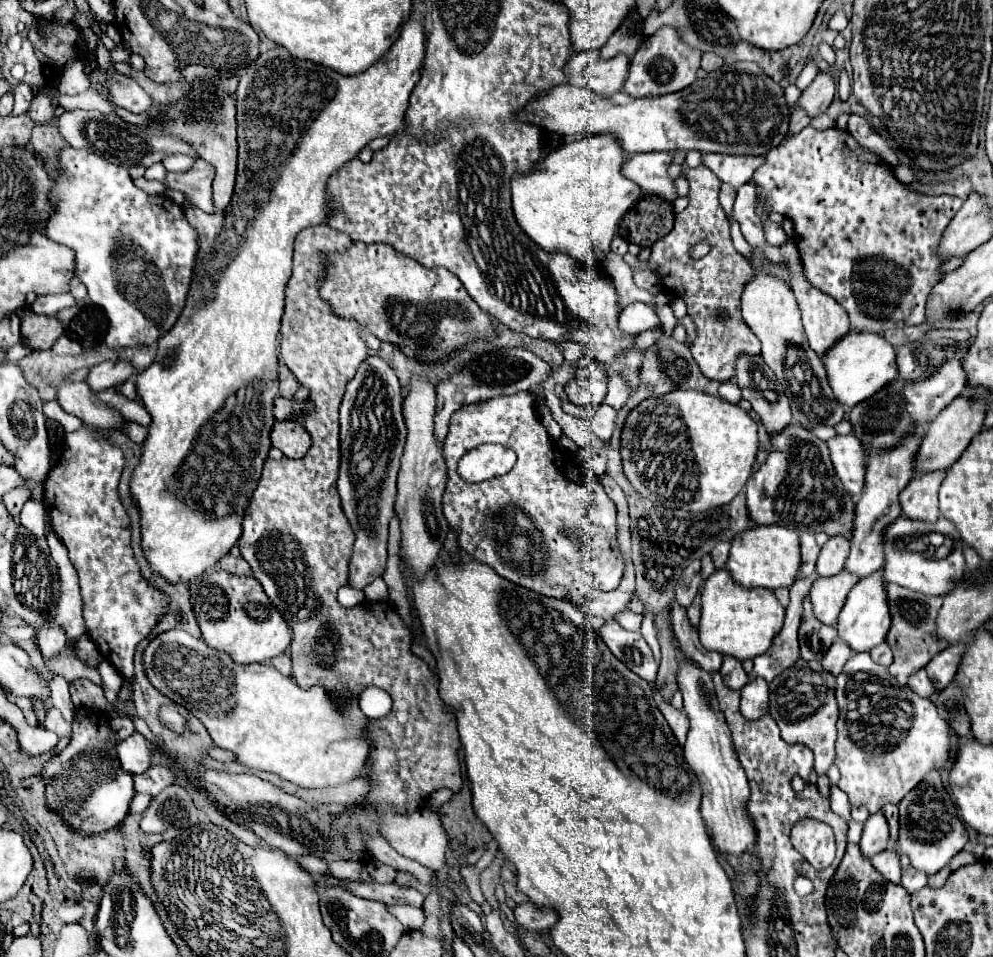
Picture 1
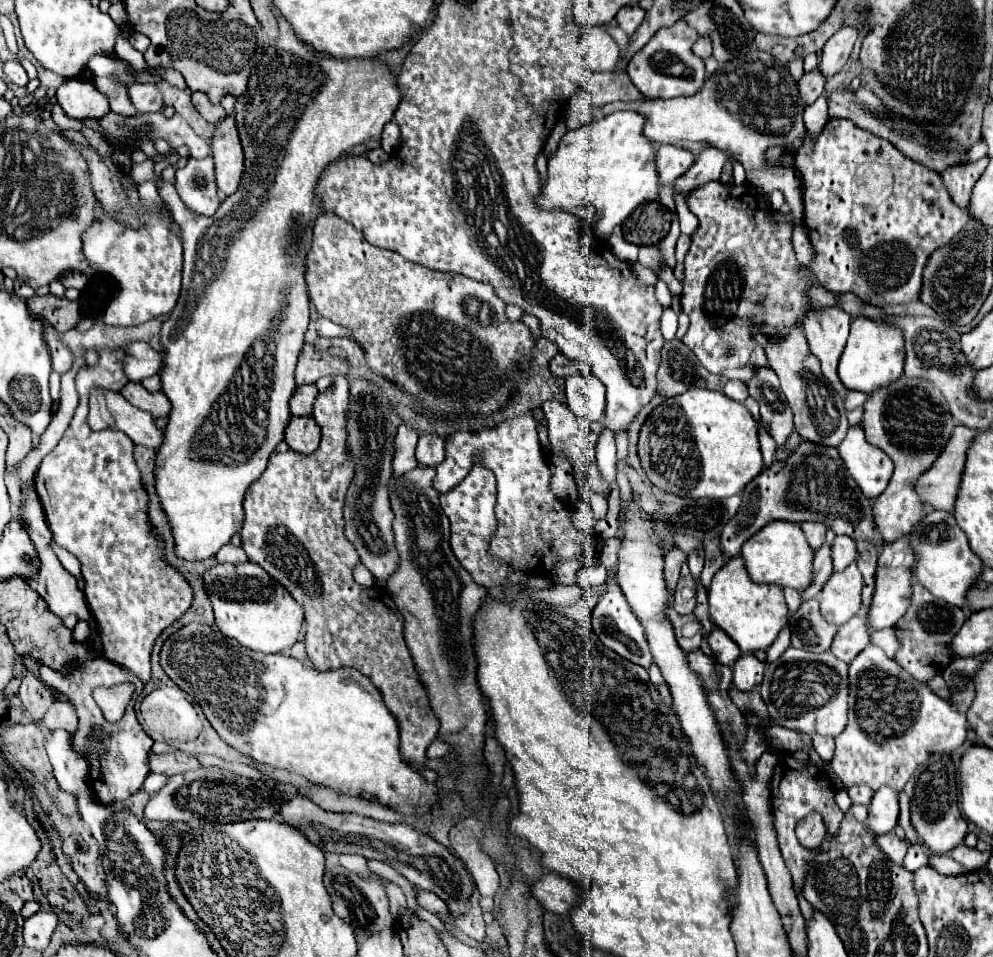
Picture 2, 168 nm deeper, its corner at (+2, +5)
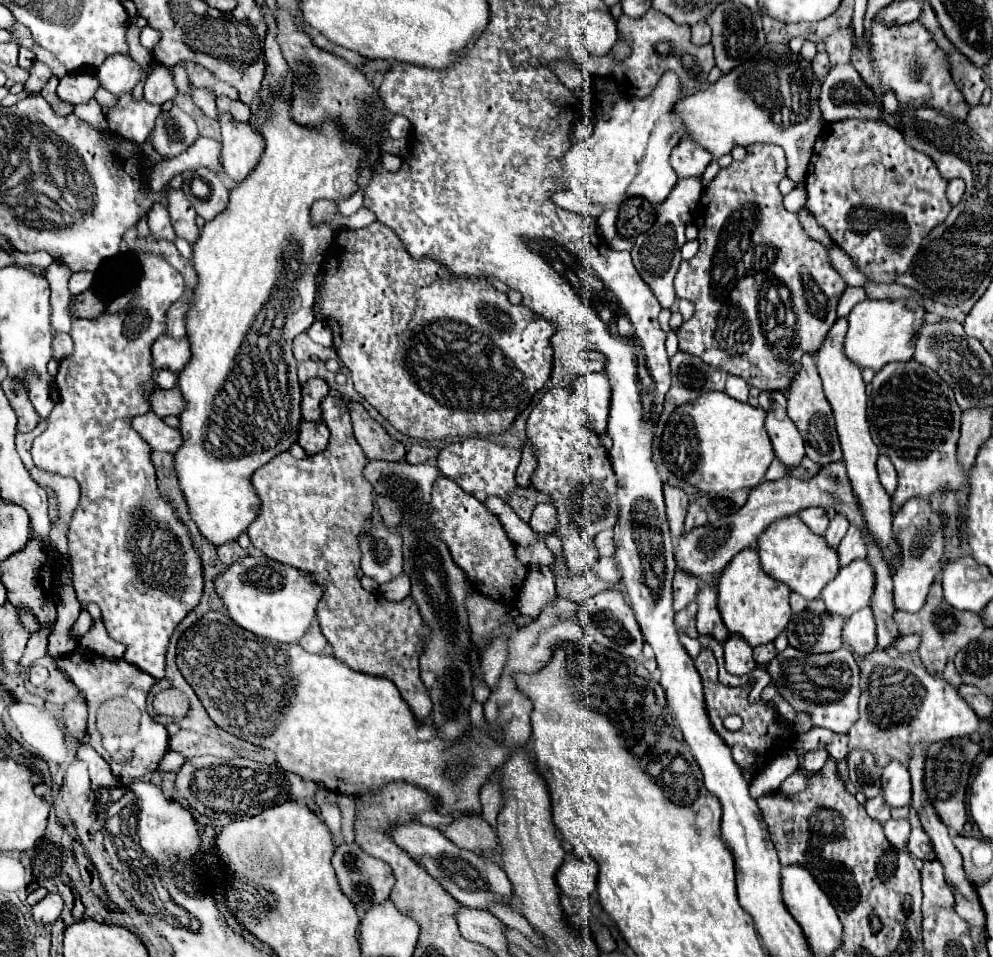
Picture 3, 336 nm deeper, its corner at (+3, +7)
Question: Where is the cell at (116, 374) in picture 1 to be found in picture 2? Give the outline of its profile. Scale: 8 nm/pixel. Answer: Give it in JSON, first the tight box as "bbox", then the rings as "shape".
{"bbox":[123,342,163,382],"shape":[[[131,342],[129,346],[123,348],[123,352],[125,352],[123,374],[127,376],[127,380],[141,382],[147,376],[159,374],[163,356],[155,350],[151,350],[151,346],[147,342]]]}

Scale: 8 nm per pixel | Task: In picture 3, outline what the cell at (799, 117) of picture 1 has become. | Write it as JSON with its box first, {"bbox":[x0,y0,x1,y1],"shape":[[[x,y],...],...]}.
{"bbox":[812,50,830,78],"shape":[[[820,50],[820,52],[814,56],[814,60],[812,60],[812,70],[814,70],[814,74],[816,74],[818,78],[822,78],[822,76],[828,74],[828,70],[830,70],[830,60],[828,60],[828,52],[826,52],[826,50]]]}

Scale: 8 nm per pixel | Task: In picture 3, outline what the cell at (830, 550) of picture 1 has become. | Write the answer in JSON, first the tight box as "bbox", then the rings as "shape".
{"bbox":[838,526,866,566],"shape":[[[850,526],[850,530],[846,532],[846,536],[838,546],[838,556],[840,556],[840,566],[848,566],[852,560],[866,558],[866,542],[858,526]]]}

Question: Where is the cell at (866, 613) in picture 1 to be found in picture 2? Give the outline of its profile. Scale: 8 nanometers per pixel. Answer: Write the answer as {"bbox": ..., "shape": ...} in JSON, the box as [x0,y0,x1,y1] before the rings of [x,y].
{"bbox":[865,538,913,630],"shape":[[[899,538],[881,550],[877,572],[875,572],[875,592],[873,592],[871,606],[867,608],[867,618],[865,618],[867,628],[871,630],[893,628],[897,620],[903,616],[911,598],[911,574],[909,574],[911,566],[913,566],[913,550],[907,538]]]}

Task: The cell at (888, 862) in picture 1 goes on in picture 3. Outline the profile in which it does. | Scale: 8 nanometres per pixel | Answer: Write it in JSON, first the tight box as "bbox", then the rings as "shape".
{"bbox":[884,818,910,848],"shape":[[[890,818],[884,824],[884,834],[886,834],[886,838],[888,838],[888,842],[892,846],[906,848],[906,842],[908,842],[908,836],[910,836],[910,822],[908,822],[908,818],[904,818],[904,820]]]}

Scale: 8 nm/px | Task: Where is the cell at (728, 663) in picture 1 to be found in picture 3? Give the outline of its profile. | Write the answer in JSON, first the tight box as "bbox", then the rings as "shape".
{"bbox":[698,582,730,642],"shape":[[[702,582],[698,588],[698,634],[714,636],[718,642],[726,642],[730,632],[726,632],[726,626],[722,624],[720,612],[716,608],[716,584]]]}

